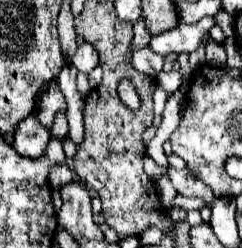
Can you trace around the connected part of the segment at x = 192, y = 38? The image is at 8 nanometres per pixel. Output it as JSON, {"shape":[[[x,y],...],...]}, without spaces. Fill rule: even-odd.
{"shape":[[[209,16],[201,18],[201,20],[199,20],[197,24],[193,24],[193,26],[181,22],[181,24],[175,26],[173,30],[167,30],[167,32],[163,32],[163,34],[153,36],[151,42],[149,42],[149,48],[151,48],[153,52],[161,54],[161,56],[165,56],[165,54],[169,54],[169,52],[177,52],[177,54],[187,52],[187,54],[191,54],[191,52],[195,52],[195,50],[201,46],[205,34],[209,34],[209,30],[211,30],[213,26],[215,26],[215,20],[209,18]]]}

